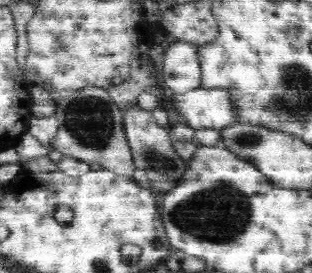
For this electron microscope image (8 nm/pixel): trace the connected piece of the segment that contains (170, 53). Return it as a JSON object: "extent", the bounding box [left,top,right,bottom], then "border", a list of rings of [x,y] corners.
{"extent":[159,41,200,93],"border":[[[184,41],[169,43],[159,64],[161,85],[169,93],[185,93],[200,87],[199,47]]]}

